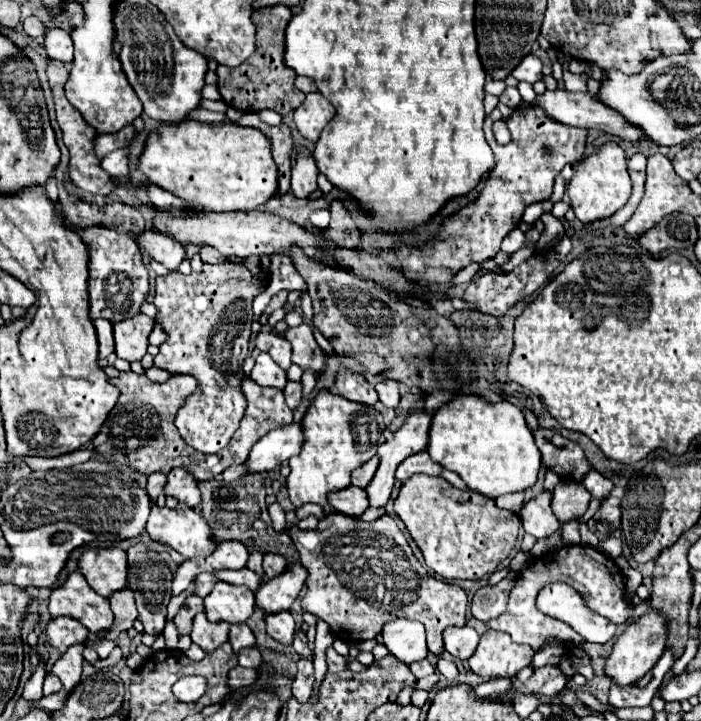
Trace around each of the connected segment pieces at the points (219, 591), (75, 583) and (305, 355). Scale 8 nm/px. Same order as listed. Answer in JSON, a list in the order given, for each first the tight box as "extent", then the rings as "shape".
[{"extent":[205,581,255,623],"shape":[[[223,581],[215,583],[213,591],[205,597],[205,613],[211,623],[219,623],[219,621],[245,623],[253,615],[253,609],[255,609],[255,593],[251,589],[235,587],[231,583],[223,583]]]},{"extent":[49,571,113,633],"shape":[[[79,571],[71,573],[63,587],[51,591],[49,611],[53,617],[67,615],[77,619],[83,627],[87,627],[89,633],[107,631],[113,625],[113,611],[109,601],[93,593]]]},{"extent":[283,323,325,377],"shape":[[[305,323],[299,327],[289,327],[283,335],[293,345],[293,363],[297,363],[303,371],[311,369],[319,377],[325,371],[325,353],[317,345],[311,327]]]}]

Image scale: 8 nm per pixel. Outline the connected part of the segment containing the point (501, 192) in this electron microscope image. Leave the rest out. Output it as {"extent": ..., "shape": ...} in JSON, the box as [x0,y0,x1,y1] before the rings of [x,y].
{"extent":[397,107,587,285],"shape":[[[517,107],[507,119],[503,119],[511,131],[511,141],[507,145],[499,145],[493,137],[491,125],[495,121],[501,121],[501,111],[495,109],[485,119],[485,137],[495,151],[495,167],[485,183],[483,193],[475,203],[461,209],[457,215],[449,217],[443,225],[441,237],[421,251],[401,247],[397,253],[397,259],[403,267],[403,275],[411,281],[423,281],[423,283],[437,283],[437,285],[449,285],[449,271],[455,275],[469,263],[477,261],[483,263],[487,259],[493,259],[499,249],[501,241],[509,231],[513,231],[527,205],[545,201],[553,193],[553,179],[559,175],[559,171],[571,163],[581,161],[585,153],[585,139],[587,131],[555,123],[543,109],[539,107]]]}

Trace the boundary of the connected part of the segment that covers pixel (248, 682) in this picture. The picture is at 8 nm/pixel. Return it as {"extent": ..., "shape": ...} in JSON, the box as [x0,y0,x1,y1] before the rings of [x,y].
{"extent":[229,667,259,689],"shape":[[[235,667],[229,673],[229,687],[231,689],[245,689],[245,687],[253,687],[259,679],[259,671],[255,669],[243,669],[243,667]]]}

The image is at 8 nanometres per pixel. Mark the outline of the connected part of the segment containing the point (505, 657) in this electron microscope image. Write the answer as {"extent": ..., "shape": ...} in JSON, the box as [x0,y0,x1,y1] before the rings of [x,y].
{"extent":[469,631,533,681],"shape":[[[485,631],[481,635],[479,647],[473,657],[469,657],[469,667],[483,681],[491,679],[513,679],[523,667],[533,659],[533,649],[513,643],[509,635],[501,631]]]}

